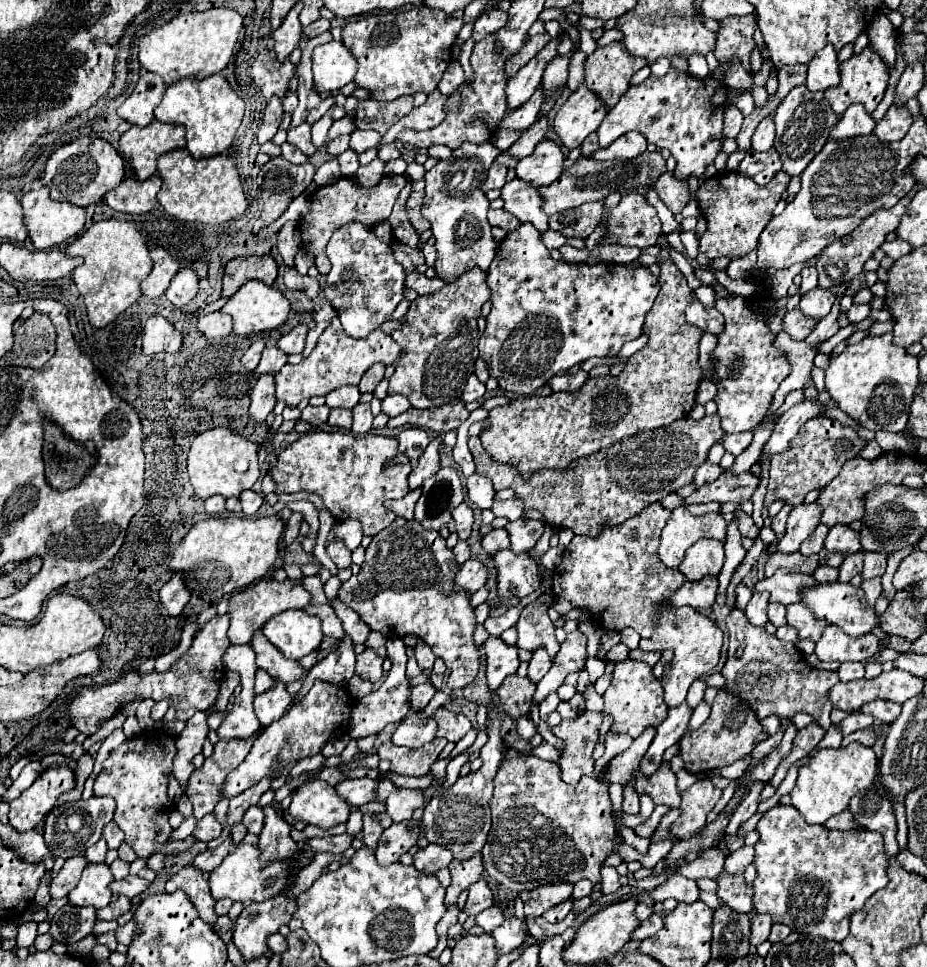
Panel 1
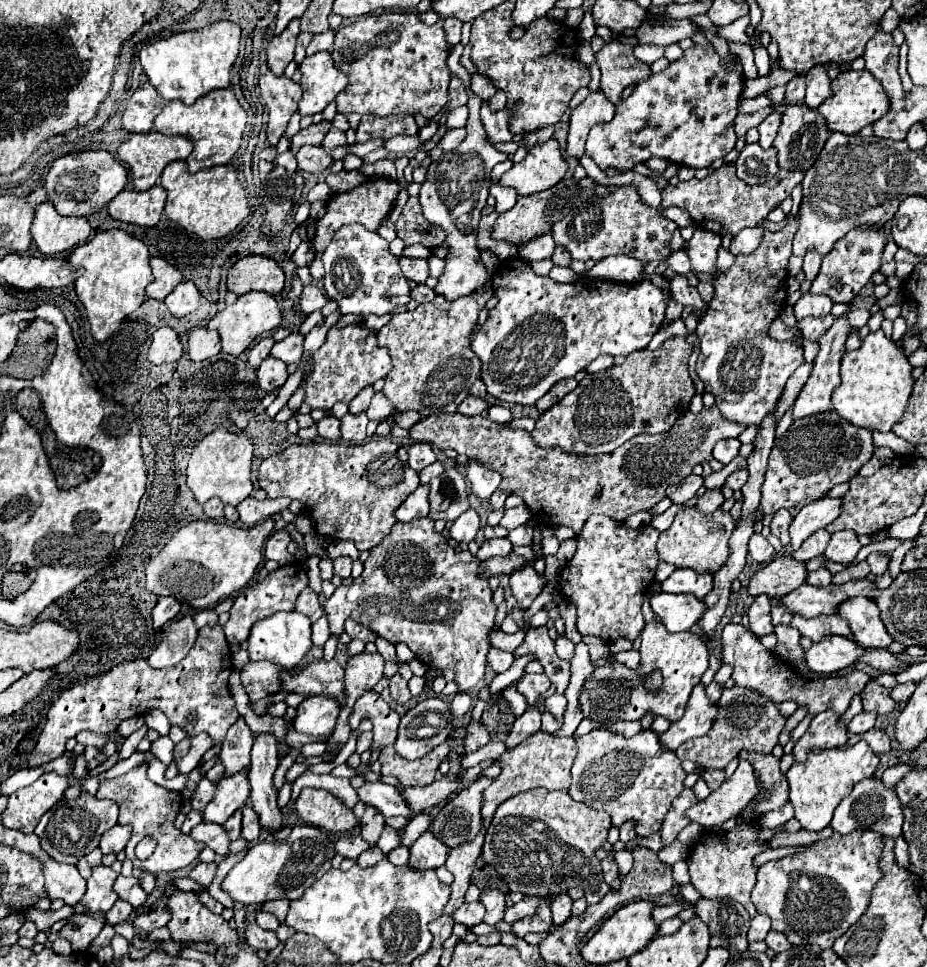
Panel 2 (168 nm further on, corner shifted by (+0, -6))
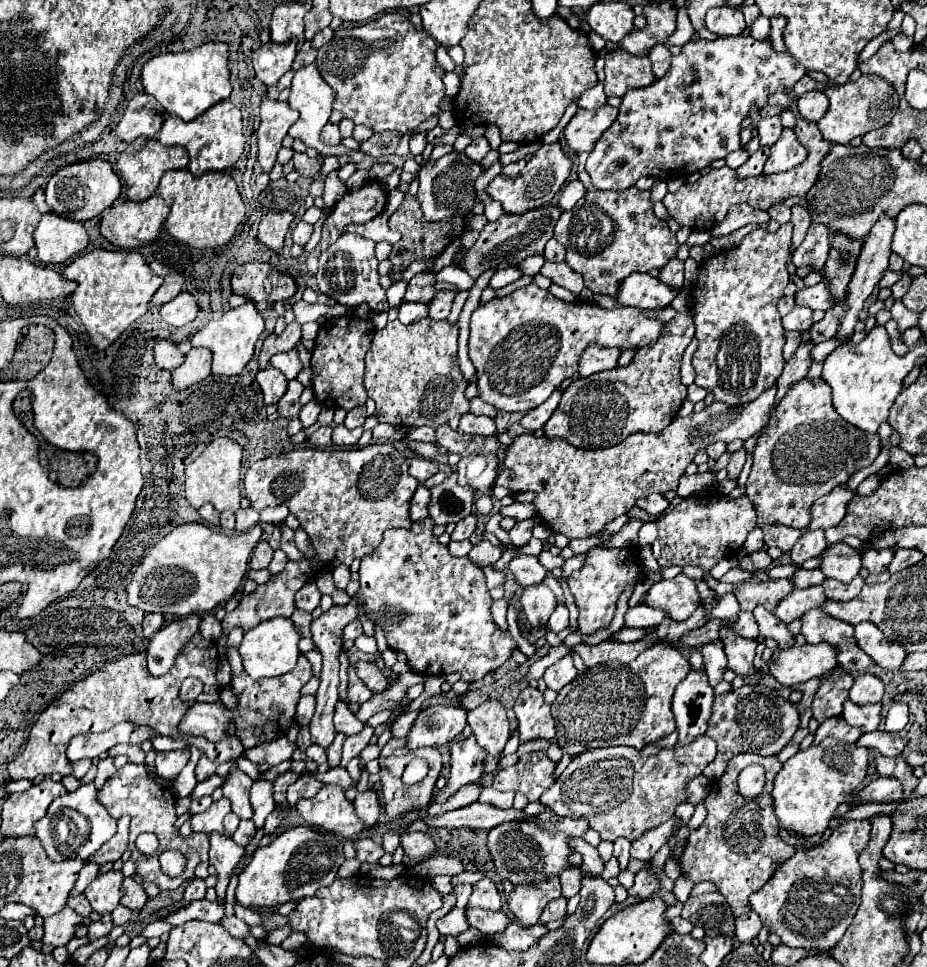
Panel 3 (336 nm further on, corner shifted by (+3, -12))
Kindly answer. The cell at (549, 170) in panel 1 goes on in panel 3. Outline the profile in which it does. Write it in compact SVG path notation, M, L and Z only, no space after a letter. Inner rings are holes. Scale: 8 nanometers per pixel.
M552 143L552 145L542 145L534 155L532 159L526 163L526 167L514 175L514 177L506 177L506 175L498 175L488 187L488 195L496 201L502 203L504 211L506 213L524 213L524 211L530 211L530 209L536 209L536 207L542 207L542 205L548 205L552 201L552 197L560 191L560 187L564 185L564 181L568 179L570 175L570 169L572 169L572 161L570 157L562 151L562 147L558 143Z

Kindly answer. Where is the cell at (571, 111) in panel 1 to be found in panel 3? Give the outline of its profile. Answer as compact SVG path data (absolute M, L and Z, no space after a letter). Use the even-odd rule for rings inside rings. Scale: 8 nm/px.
M610 105L598 109L578 109L578 113L570 119L570 123L564 129L570 151L576 155L582 151L592 151L594 143L614 123L616 115L618 109Z

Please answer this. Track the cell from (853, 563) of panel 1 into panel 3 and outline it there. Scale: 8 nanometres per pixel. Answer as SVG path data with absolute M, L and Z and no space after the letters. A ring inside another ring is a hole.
M860 575L854 577L850 583L838 583L836 579L824 579L822 587L824 587L824 593L830 599L840 599L842 601L842 599L856 597L862 591L862 587L864 587L864 579Z

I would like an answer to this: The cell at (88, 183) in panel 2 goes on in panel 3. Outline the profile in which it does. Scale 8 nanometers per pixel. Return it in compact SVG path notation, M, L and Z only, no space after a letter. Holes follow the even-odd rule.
M94 159L94 161L66 165L58 173L54 173L46 185L46 203L56 215L62 215L64 219L86 221L106 211L120 197L120 191L122 191L120 179L110 167L110 163Z

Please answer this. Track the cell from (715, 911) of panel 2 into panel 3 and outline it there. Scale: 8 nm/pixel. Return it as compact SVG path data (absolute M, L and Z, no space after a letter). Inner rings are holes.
M706 893L692 897L684 903L682 917L694 923L696 927L702 927L708 937L714 935L726 935L734 939L734 915L730 911L730 905L726 899L722 899L720 893Z

